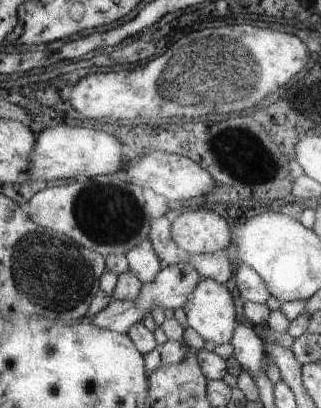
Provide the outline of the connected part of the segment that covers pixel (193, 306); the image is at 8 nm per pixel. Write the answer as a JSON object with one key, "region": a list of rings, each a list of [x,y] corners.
{"region":[[[201,279],[181,307],[187,326],[202,340],[211,340],[216,345],[230,342],[237,322],[232,295],[225,284]]]}

